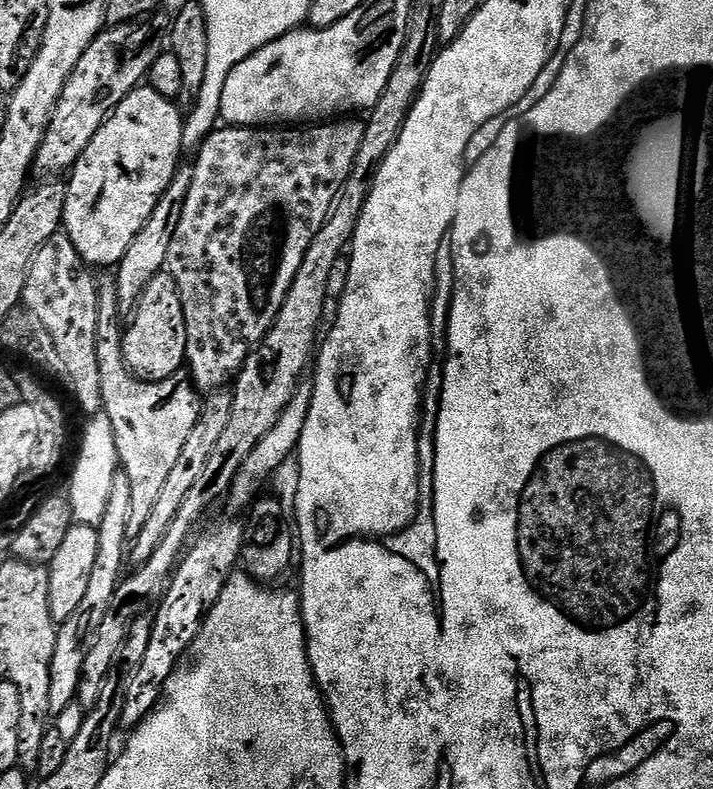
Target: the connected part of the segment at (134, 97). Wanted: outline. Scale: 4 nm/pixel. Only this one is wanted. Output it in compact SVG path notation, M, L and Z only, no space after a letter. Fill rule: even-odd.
M147 86L136 88L130 94L126 94L126 98L122 98L118 107L112 109L112 113L106 117L103 126L98 130L98 134L94 134L94 138L90 138L86 150L72 165L70 169L72 177L66 180L66 202L64 203L62 232L63 235L70 238L70 242L74 242L74 250L78 250L78 254L83 258L85 265L93 266L92 264L97 264L98 267L104 268L100 270L108 270L119 264L122 254L126 254L126 250L130 250L130 242L134 242L138 230L142 230L142 226L146 226L146 218L150 218L150 214L154 214L154 206L158 206L158 198L162 198L162 194L168 189L174 178L176 169L181 167L182 164L180 156L182 157L182 134L184 133L185 117L179 110L181 111L173 101L162 98L162 94L158 94L158 90Z

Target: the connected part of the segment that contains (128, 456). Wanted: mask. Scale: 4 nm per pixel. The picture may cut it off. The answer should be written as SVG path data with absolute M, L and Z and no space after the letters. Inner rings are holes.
M104 274L99 277L98 291L98 374L102 374L102 410L109 418L114 430L114 442L117 443L117 458L122 475L128 479L130 490L130 518L126 518L126 534L129 541L139 536L139 531L146 523L150 510L157 501L157 495L165 485L173 465L177 463L178 454L189 437L190 430L200 417L201 401L198 399L198 389L192 383L187 371L175 372L170 378L161 380L138 380L128 370L122 355L122 313L118 306L118 290L115 279Z

